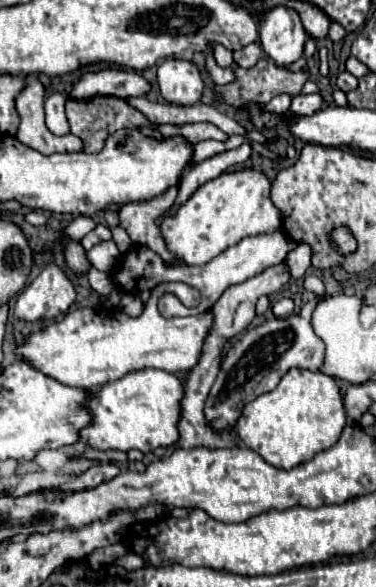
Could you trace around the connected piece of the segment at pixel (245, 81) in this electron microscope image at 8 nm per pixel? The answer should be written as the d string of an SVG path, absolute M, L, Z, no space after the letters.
M260 59L254 67L250 69L234 69L234 75L236 79L228 85L214 85L214 91L220 95L220 99L230 105L230 107L236 107L236 105L248 105L248 103L254 103L254 105L266 105L272 97L276 95L282 95L282 93L288 93L288 95L298 95L302 85L308 81L308 73L306 69L300 71L300 73L292 73L288 69L282 69L282 67L276 67L272 65L272 61L268 59Z

